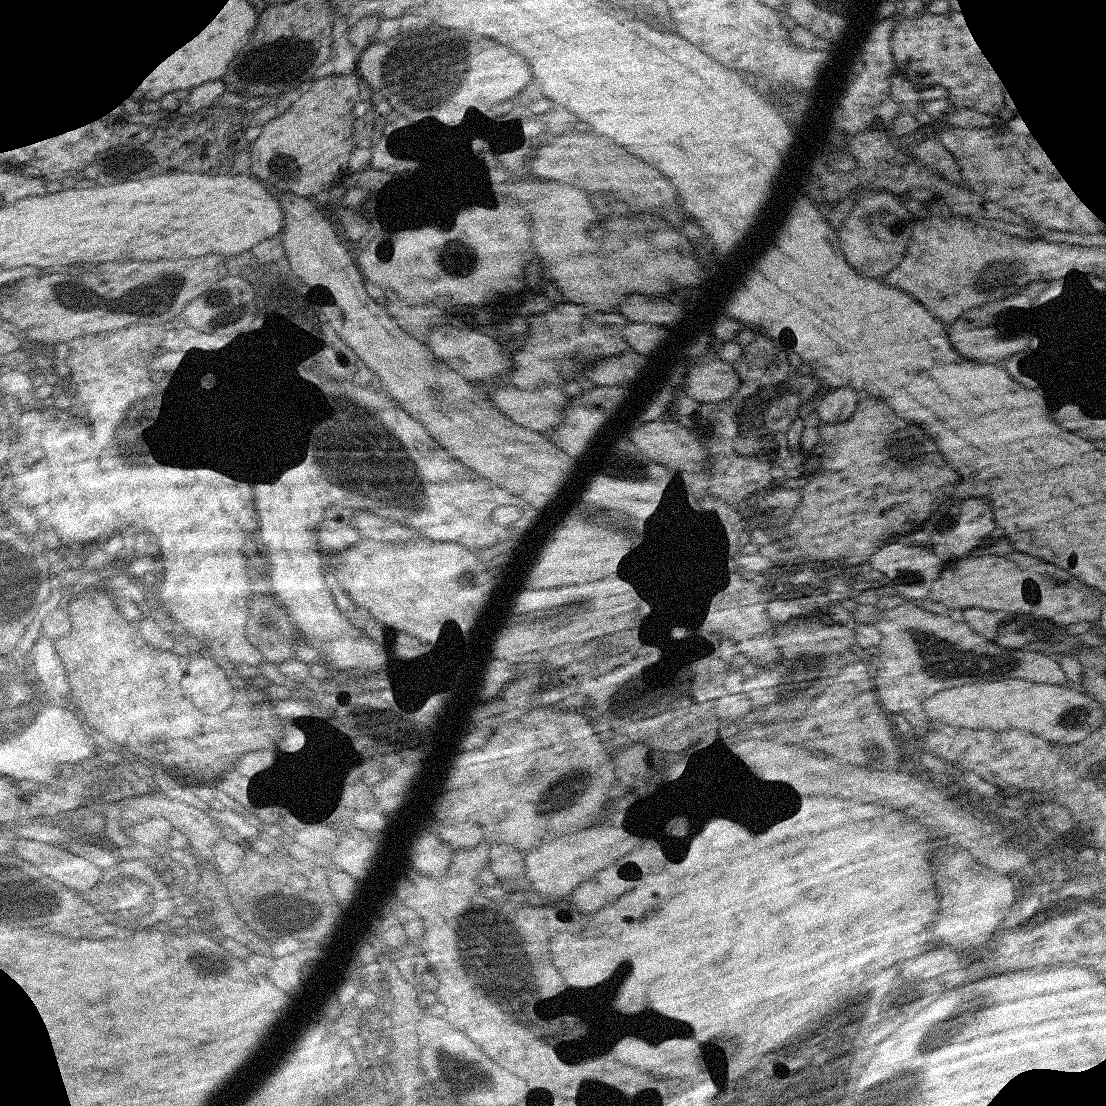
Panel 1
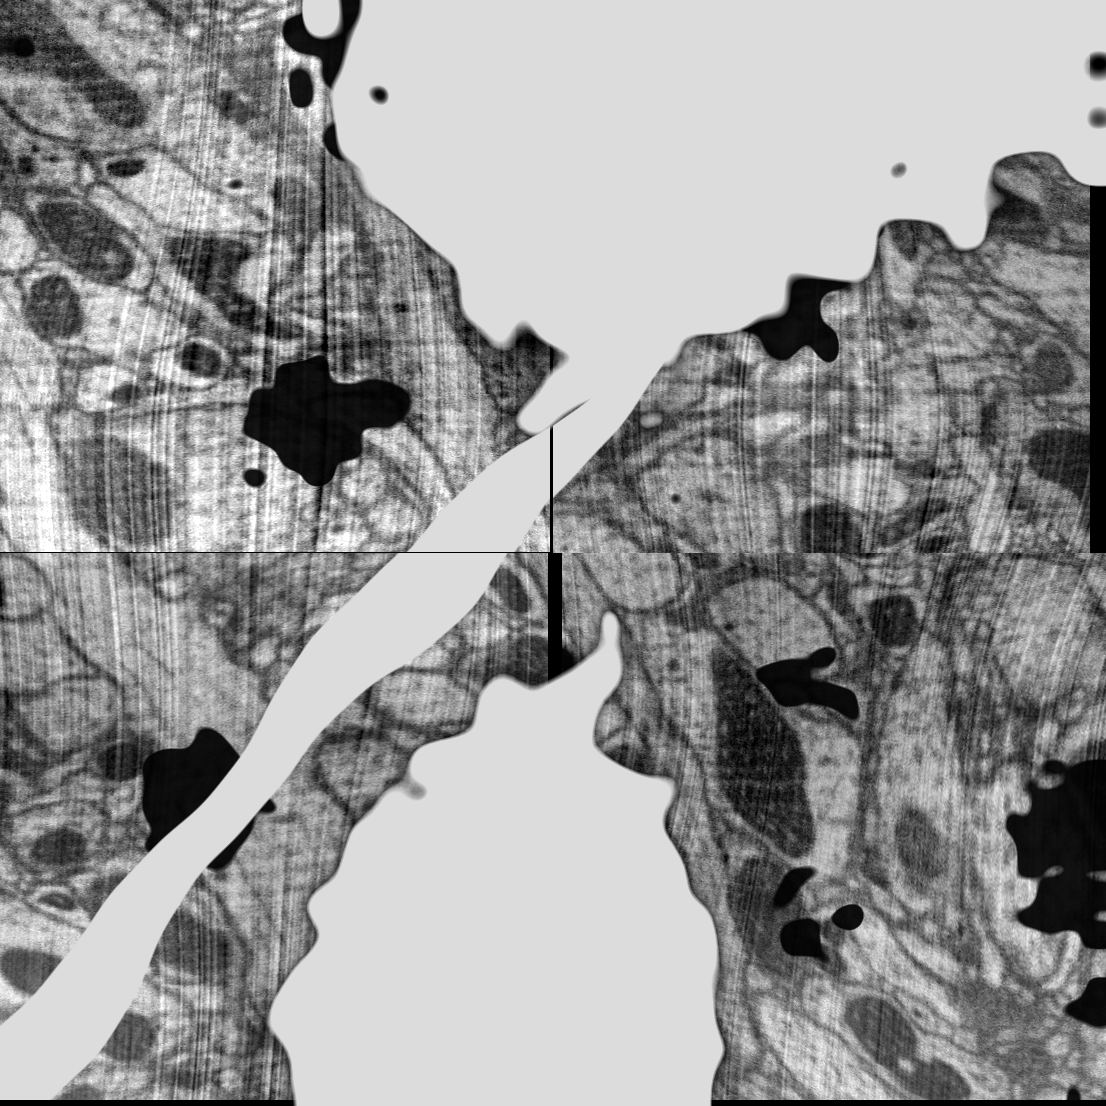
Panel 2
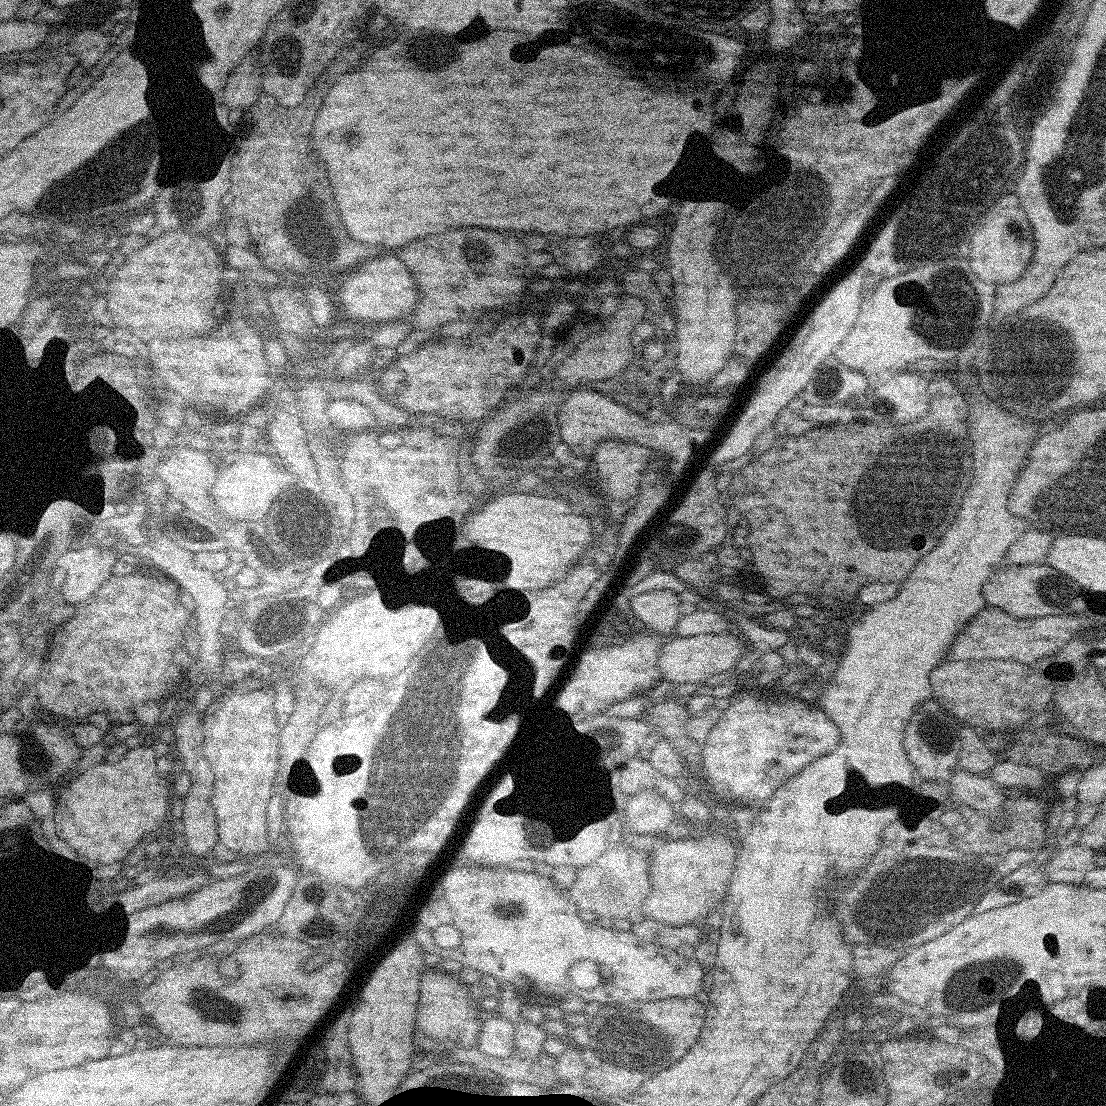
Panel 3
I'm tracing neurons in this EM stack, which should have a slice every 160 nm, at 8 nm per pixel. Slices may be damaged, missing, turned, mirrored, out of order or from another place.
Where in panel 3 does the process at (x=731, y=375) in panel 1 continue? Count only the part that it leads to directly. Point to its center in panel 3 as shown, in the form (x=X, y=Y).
(x=706, y=622)

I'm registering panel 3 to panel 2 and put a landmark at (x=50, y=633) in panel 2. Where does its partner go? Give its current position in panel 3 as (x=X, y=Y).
(x=1009, y=617)

